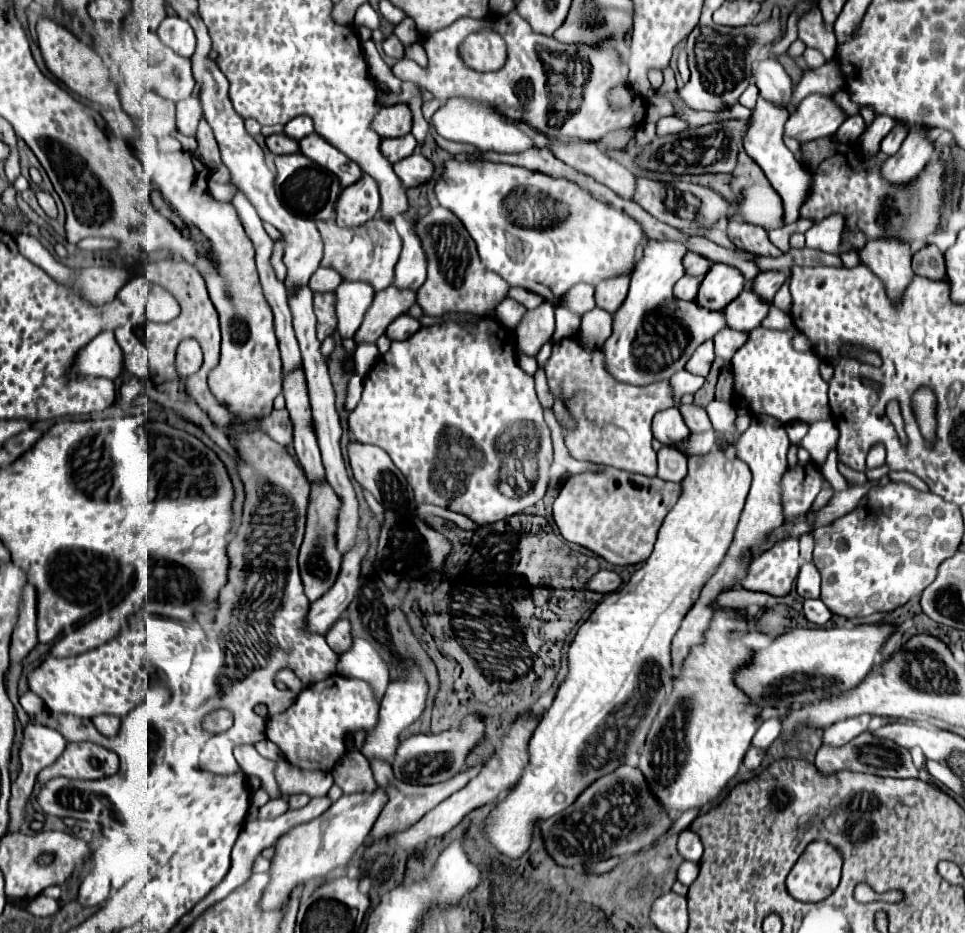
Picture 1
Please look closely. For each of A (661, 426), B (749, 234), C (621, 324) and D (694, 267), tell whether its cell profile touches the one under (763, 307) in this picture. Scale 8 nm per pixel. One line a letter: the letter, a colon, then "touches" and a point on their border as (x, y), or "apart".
A: apart
B: apart
C: touches (725, 317)
D: apart

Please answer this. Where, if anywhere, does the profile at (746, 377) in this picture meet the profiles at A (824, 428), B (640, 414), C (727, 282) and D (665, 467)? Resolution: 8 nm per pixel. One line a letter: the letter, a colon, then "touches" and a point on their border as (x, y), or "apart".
A: touches (819, 420)
B: apart
C: apart
D: apart

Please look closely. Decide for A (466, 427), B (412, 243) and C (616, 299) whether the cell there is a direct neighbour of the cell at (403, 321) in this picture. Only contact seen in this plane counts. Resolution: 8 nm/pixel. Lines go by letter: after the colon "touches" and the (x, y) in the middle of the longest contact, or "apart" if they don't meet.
A: touches (408, 336)
B: apart
C: apart

